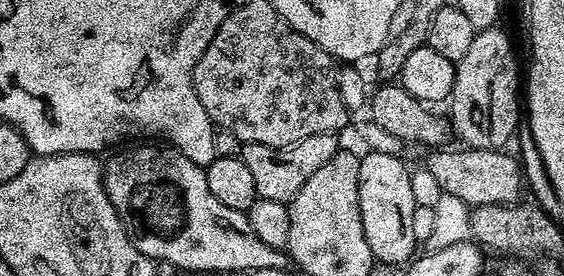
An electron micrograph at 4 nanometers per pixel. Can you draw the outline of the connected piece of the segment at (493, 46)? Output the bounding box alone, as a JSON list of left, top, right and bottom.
[450,29,522,150]

